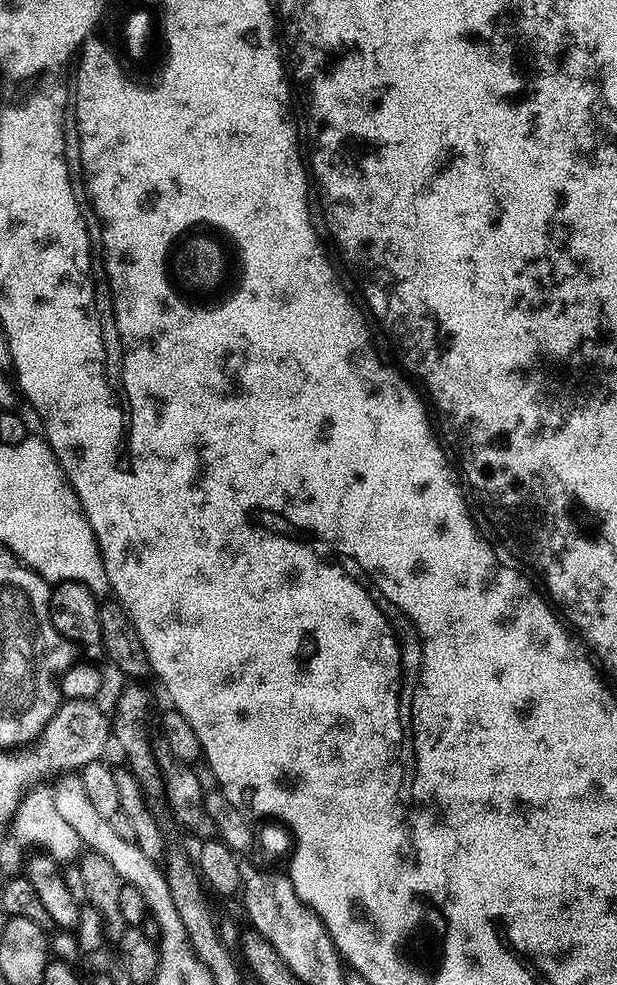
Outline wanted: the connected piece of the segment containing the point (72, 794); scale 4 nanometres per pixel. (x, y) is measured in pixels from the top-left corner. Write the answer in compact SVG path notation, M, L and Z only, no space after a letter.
M61 774L55 777L54 784L56 784L56 789L51 789L50 799L54 802L54 806L58 806L58 814L64 819L66 826L71 826L74 829L74 834L78 834L81 845L87 851L89 848L92 851L90 853L97 857L103 857L103 860L116 871L123 883L134 886L140 891L154 922L176 920L178 908L174 906L168 883L155 861L149 859L146 854L142 854L135 839L122 838L114 830L114 826L110 826L110 822L106 818L102 818L102 814L98 814L98 809L92 805L90 797L86 795L79 775Z

